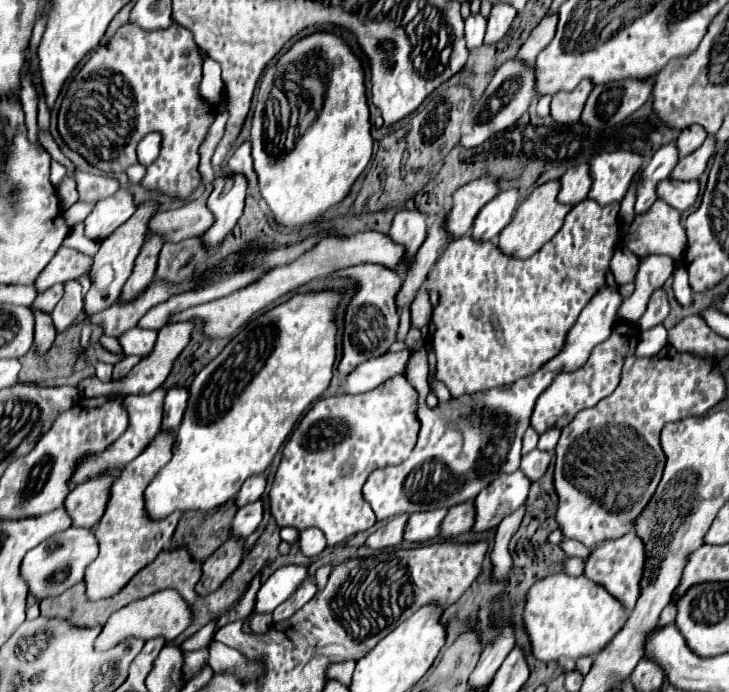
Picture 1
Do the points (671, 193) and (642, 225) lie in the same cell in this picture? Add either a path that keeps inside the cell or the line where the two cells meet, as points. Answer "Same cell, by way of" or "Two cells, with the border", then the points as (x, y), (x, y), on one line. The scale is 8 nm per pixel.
Two cells, with the border (659, 198), (664, 199), (664, 201), (666, 201), (668, 205), (671, 205), (674, 209), (677, 209), (681, 214)

